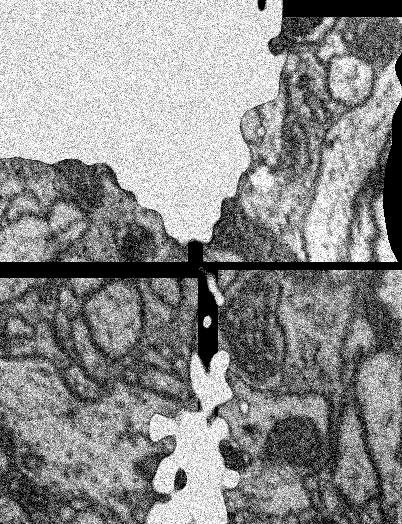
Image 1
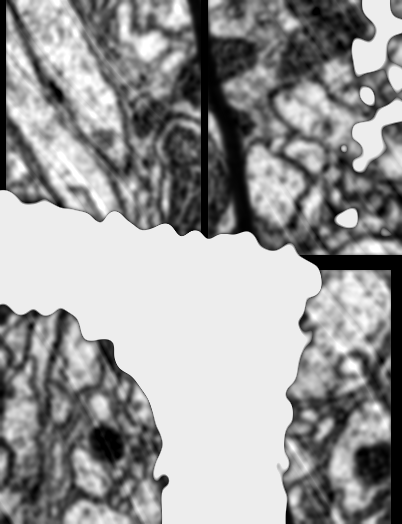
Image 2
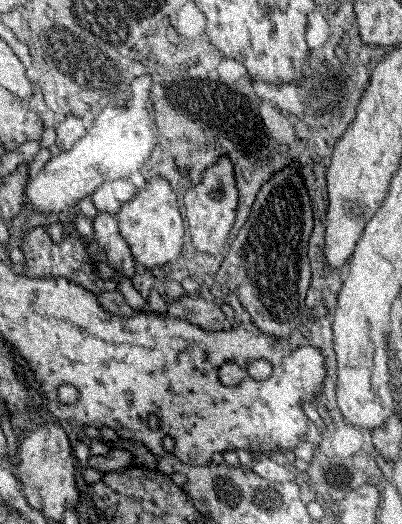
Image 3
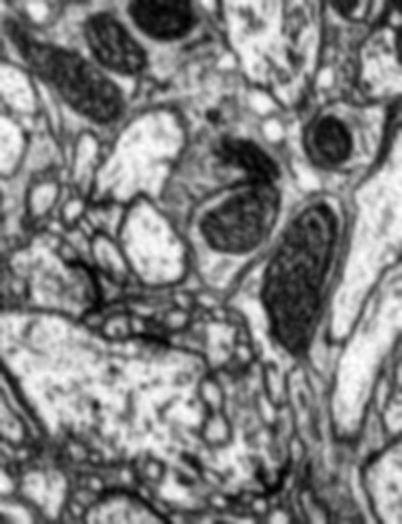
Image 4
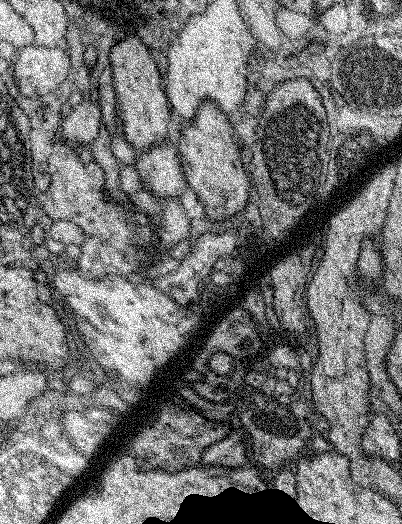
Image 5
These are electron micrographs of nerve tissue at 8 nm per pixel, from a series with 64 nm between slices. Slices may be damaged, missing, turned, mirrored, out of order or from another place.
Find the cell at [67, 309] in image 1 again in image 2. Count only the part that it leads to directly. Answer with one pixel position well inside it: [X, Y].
[332, 175]

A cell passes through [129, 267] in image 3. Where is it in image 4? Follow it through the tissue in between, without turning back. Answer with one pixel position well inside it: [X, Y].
[109, 256]

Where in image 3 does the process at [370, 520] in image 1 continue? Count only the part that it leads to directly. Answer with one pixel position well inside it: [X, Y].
[387, 440]

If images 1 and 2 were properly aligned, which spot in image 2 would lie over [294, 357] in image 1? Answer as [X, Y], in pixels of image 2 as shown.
[157, 215]

